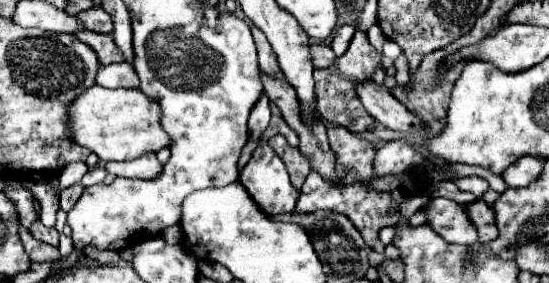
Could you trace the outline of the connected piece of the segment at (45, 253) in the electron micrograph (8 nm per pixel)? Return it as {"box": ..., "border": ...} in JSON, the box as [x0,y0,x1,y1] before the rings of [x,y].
{"box":[20,227,62,263],"border":[[[20,227],[20,237],[22,237],[24,249],[26,249],[26,253],[28,253],[28,257],[30,257],[32,261],[36,261],[36,263],[44,263],[44,261],[56,263],[56,261],[62,259],[56,247],[46,245],[46,243],[42,243],[42,241],[36,241],[24,227]]]}

